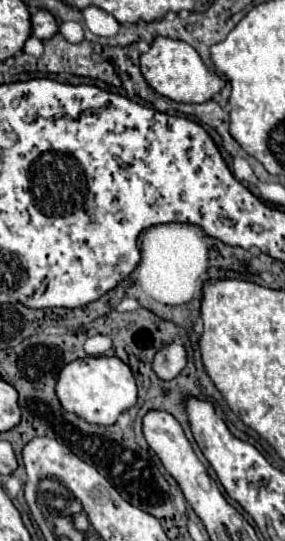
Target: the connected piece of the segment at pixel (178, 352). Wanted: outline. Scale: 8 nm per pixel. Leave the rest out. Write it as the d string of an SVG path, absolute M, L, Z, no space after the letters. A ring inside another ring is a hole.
M170 343L162 347L152 361L152 369L160 379L172 379L184 367L186 367L186 347L180 343Z

